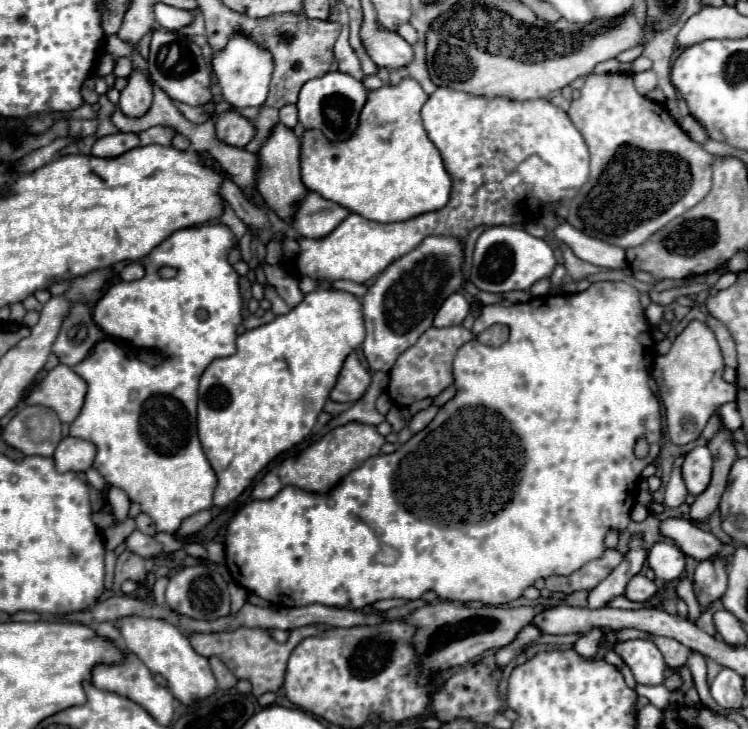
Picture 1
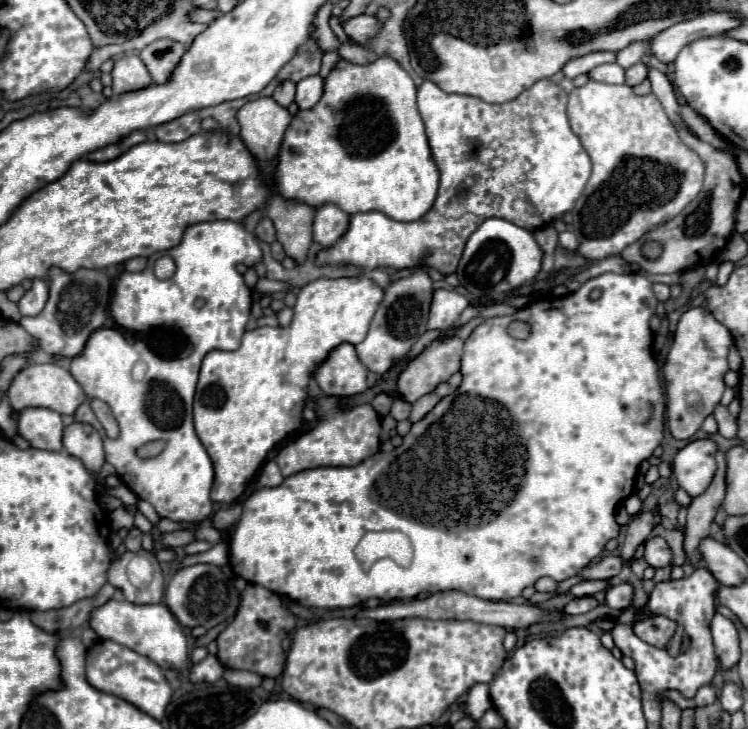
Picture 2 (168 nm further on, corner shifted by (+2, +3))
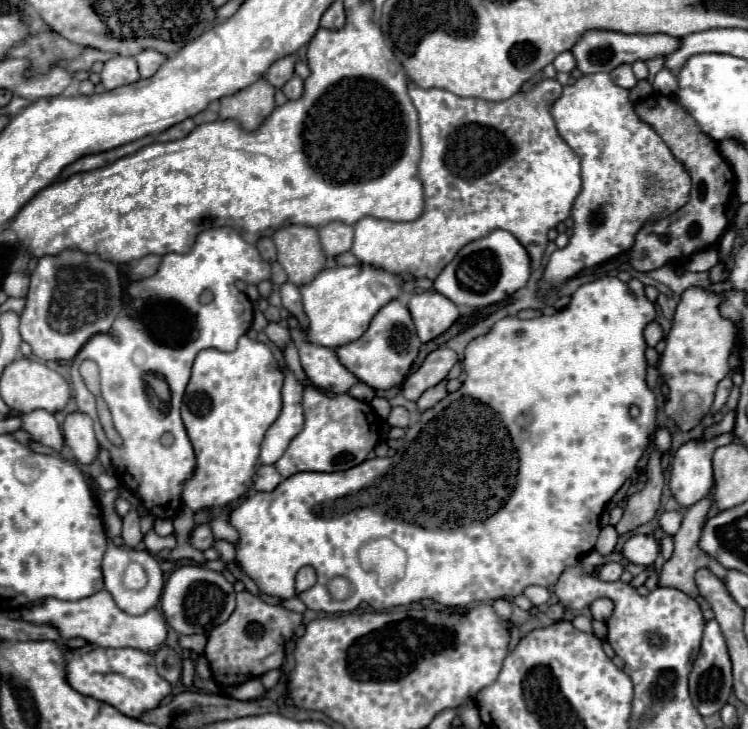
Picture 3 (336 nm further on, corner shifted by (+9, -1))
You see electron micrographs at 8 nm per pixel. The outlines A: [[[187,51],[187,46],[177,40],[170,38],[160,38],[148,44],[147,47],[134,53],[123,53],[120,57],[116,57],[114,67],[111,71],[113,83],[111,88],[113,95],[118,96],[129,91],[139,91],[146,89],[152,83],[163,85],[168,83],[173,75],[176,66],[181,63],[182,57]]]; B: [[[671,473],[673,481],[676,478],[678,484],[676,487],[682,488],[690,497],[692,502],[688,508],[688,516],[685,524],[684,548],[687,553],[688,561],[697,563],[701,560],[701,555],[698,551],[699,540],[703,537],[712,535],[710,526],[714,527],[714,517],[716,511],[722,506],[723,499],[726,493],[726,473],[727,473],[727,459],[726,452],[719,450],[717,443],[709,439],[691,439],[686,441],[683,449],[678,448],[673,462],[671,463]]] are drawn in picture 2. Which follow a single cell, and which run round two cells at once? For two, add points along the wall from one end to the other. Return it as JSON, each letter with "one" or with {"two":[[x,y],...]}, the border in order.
{"A":{"two":[[138,52],[139,58],[147,68],[152,82]]},"B":{"two":[[718,449],[714,456],[716,467],[709,484],[701,493],[692,498]]}}

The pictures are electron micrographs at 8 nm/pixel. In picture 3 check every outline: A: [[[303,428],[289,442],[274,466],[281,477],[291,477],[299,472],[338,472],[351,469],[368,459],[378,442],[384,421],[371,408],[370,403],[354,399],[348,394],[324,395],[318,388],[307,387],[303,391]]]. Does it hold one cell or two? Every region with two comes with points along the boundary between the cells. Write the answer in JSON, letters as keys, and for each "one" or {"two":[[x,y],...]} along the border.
{"A":"one"}

